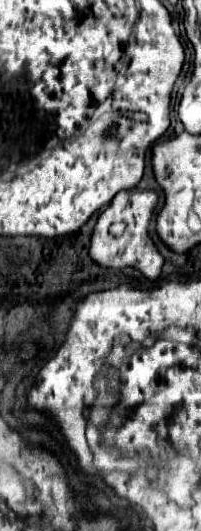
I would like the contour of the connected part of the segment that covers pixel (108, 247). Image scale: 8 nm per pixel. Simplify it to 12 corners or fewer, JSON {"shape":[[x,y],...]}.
{"shape":[[133,187],[99,215],[89,255],[157,279],[149,237],[159,195]]}

